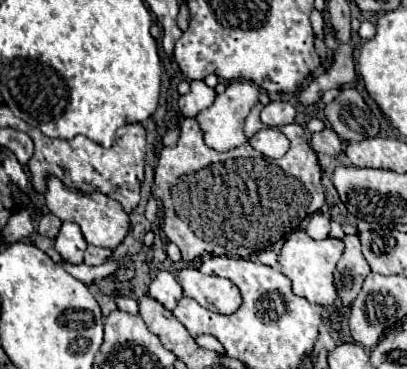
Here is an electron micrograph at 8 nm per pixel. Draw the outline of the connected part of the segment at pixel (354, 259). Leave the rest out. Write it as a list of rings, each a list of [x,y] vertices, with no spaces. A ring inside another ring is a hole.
[[[345,236],[343,242],[345,242],[345,250],[343,250],[343,258],[337,264],[335,286],[337,286],[339,302],[343,306],[349,306],[357,298],[361,284],[369,274],[369,264],[361,254],[361,242],[357,236]]]

